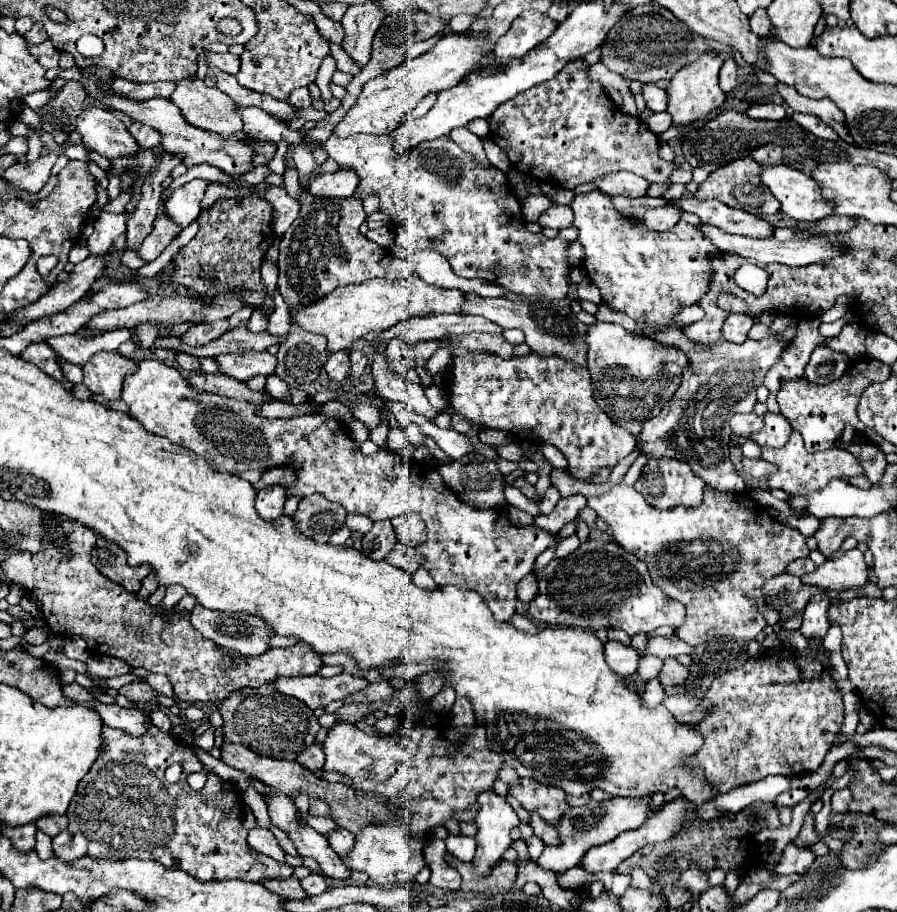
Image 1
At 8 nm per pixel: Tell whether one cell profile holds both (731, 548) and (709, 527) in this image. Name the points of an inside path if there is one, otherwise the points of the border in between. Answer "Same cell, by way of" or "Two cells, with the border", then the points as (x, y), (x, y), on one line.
Same cell, by way of (721, 539)

